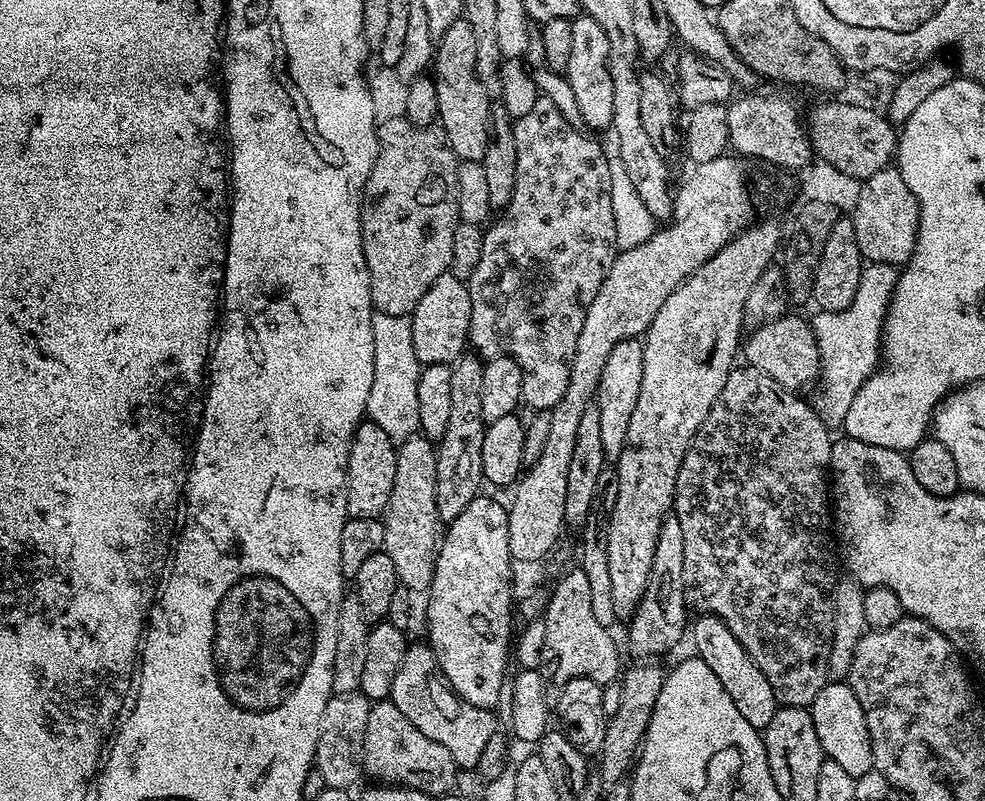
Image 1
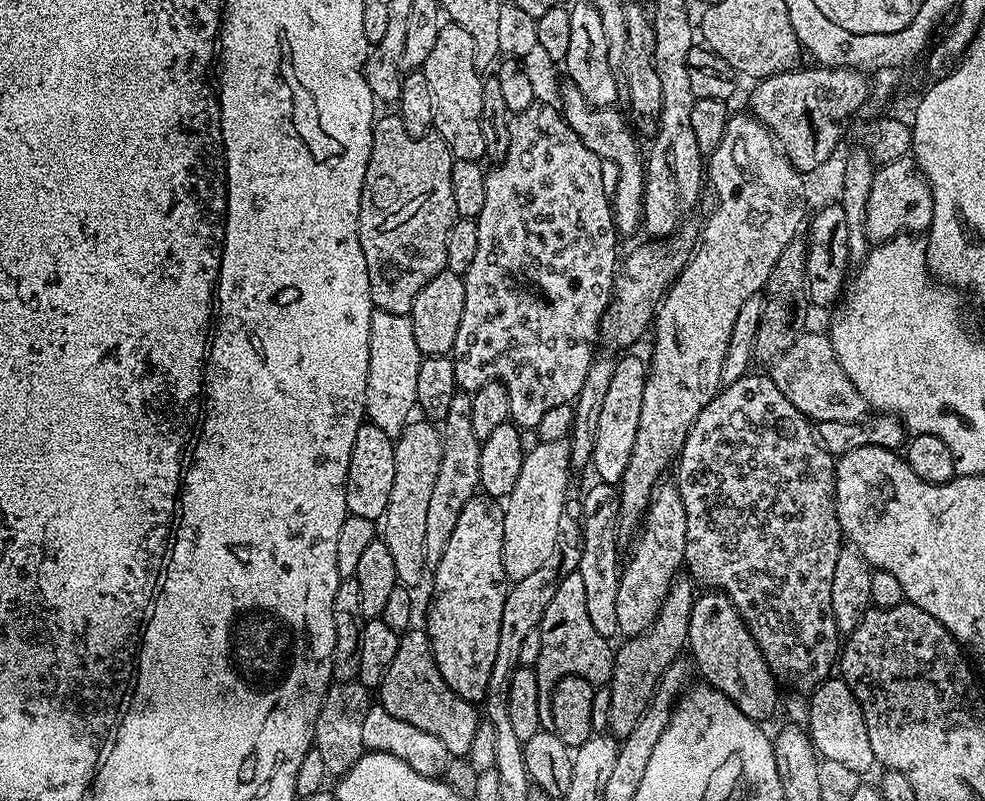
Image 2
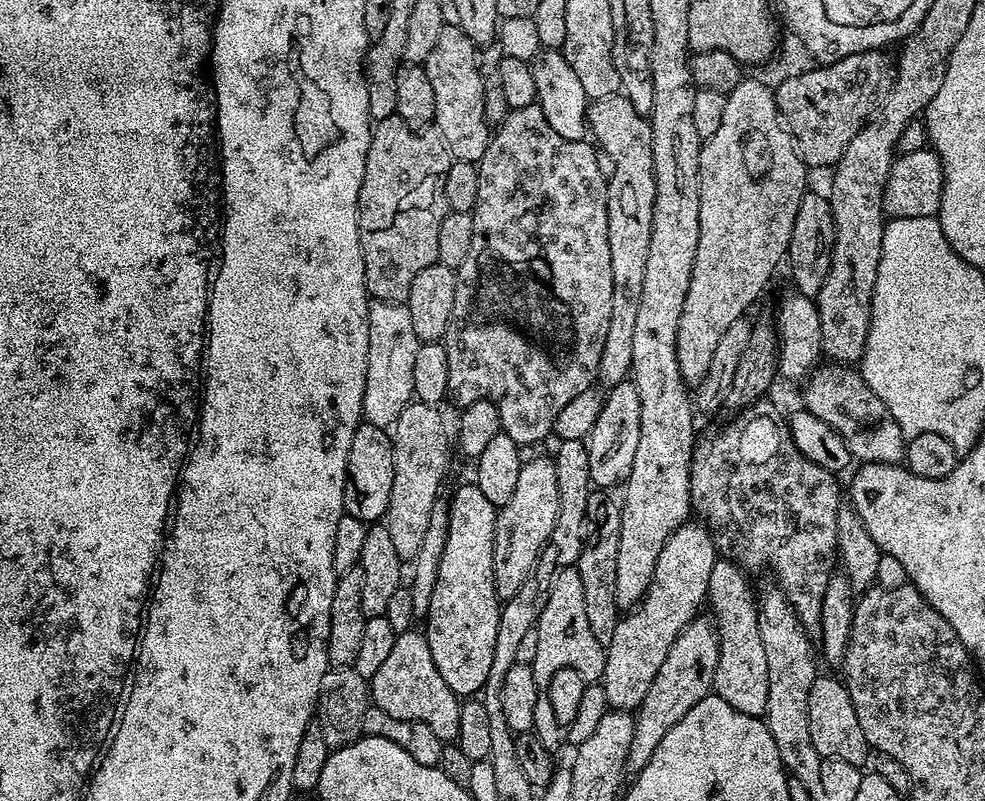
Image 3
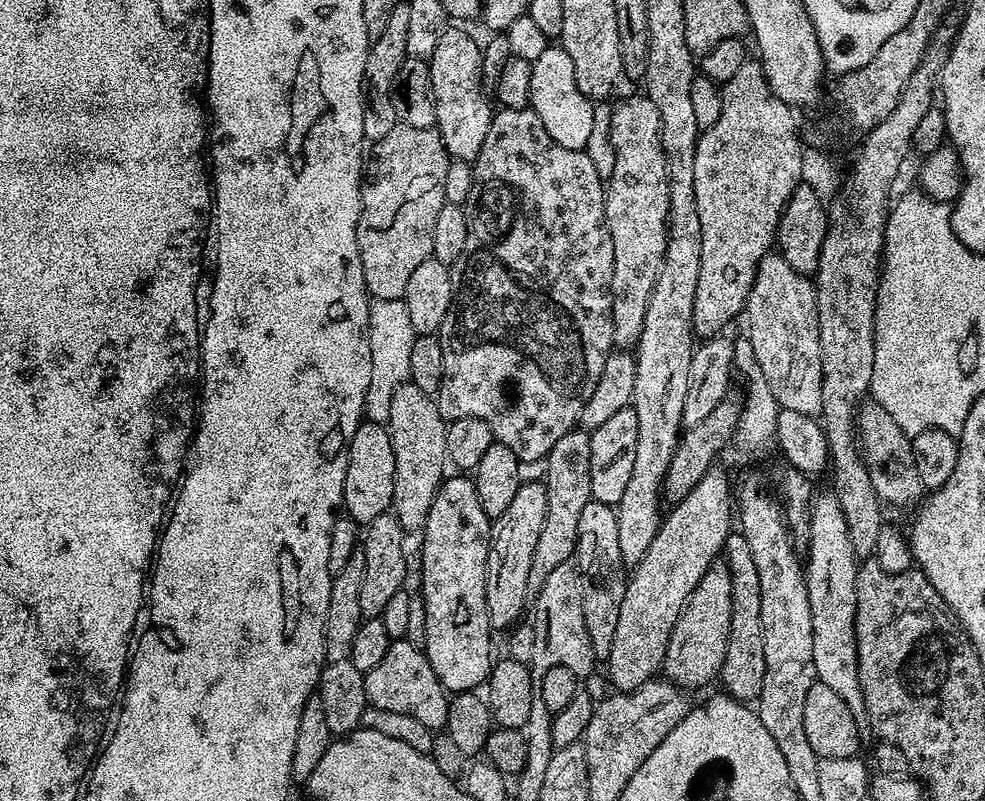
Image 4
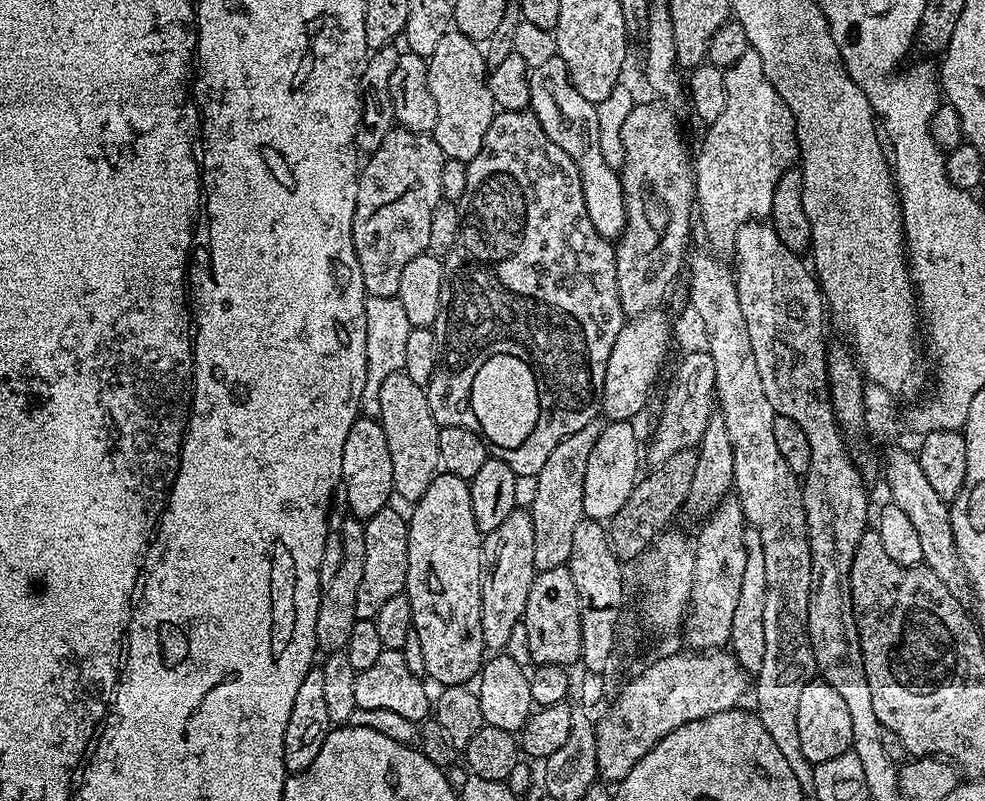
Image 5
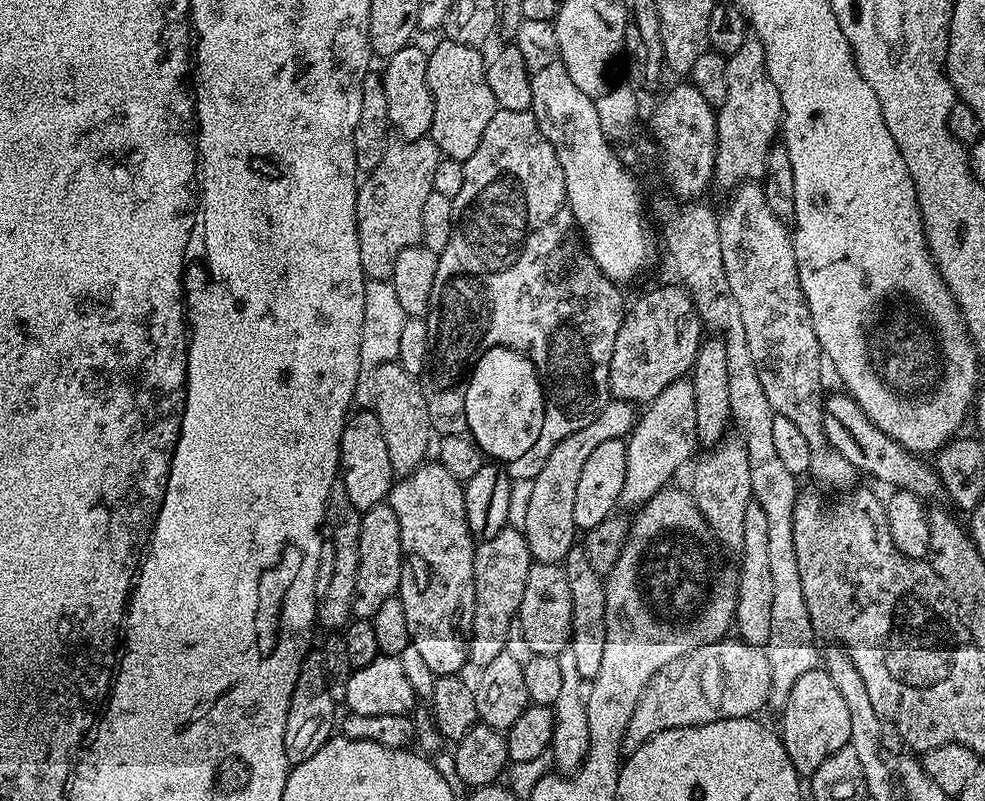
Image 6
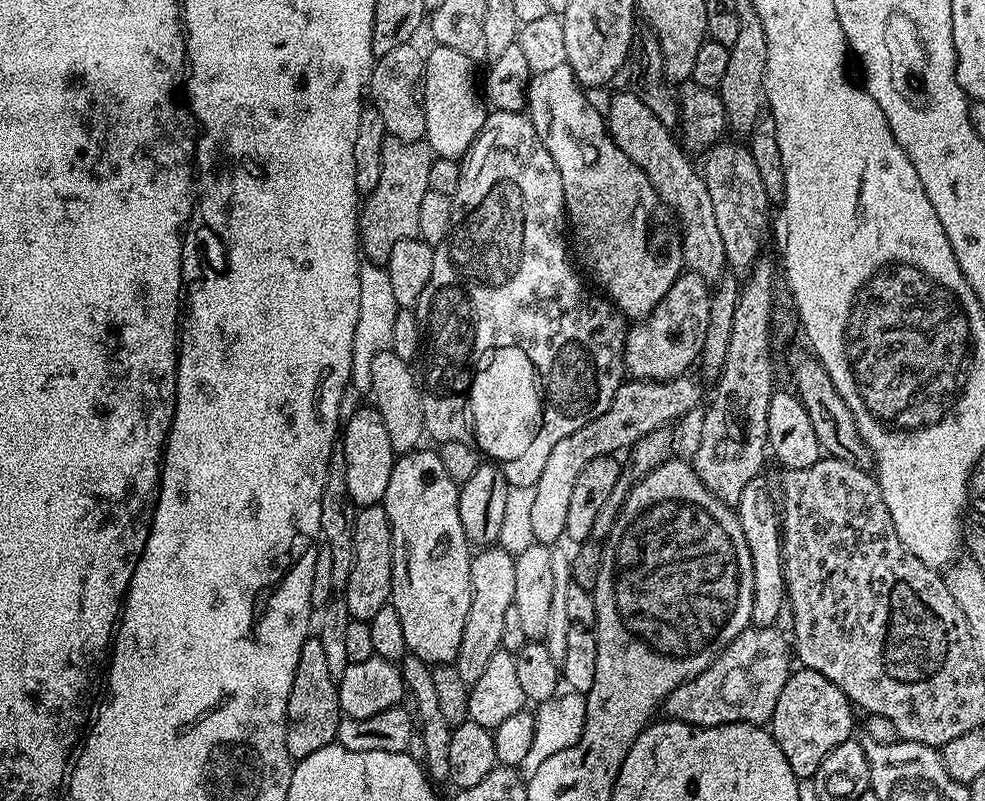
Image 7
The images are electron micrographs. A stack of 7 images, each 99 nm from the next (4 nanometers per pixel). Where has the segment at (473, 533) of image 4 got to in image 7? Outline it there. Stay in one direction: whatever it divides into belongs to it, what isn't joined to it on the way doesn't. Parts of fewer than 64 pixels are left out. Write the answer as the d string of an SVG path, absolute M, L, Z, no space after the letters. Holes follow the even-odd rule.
M413 450L397 455L395 457L390 482L386 486L386 494L382 501L388 521L392 527L392 598L391 606L398 612L399 621L402 622L403 637L405 646L411 655L422 658L430 666L438 664L452 664L458 654L458 646L462 642L462 634L466 626L466 614L470 614L470 598L472 597L472 587L470 586L470 562L473 553L470 551L470 545L466 534L462 530L462 518L458 514L458 502L460 501L460 489L446 474L446 469L442 467L442 458L439 451L424 452L425 450Z

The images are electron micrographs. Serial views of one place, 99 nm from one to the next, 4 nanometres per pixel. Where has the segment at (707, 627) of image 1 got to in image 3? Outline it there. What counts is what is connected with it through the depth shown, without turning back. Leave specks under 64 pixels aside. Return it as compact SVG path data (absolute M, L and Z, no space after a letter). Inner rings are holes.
M718 558L714 562L714 570L710 570L710 586L706 597L712 603L711 619L716 626L718 642L718 666L714 670L712 692L722 698L722 702L730 702L734 710L742 710L742 714L763 717L766 713L766 698L770 698L770 678L766 670L766 650L762 646L762 630L758 626L760 609L757 597L752 596L752 588L748 585L749 573L741 568L735 560Z

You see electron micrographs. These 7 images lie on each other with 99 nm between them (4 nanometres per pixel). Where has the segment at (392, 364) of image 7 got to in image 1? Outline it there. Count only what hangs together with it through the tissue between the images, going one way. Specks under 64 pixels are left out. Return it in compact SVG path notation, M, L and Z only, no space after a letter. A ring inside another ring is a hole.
M419 434L399 444L396 449L394 490L390 490L390 502L382 513L382 551L394 561L397 581L413 594L424 594L431 589L436 554L442 539L436 502L436 450L437 445L433 441Z

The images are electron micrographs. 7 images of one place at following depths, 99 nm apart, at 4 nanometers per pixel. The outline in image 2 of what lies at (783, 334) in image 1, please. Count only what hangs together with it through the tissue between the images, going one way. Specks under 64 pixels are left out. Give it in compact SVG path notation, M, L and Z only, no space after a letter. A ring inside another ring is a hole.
M823 331L801 332L794 343L771 365L771 368L770 375L774 386L778 386L778 390L782 390L784 397L803 416L807 416L813 422L825 420L855 424L869 415L869 404L862 398L862 394L858 394L858 390L854 390L854 382L846 378L846 370L842 370L838 362L838 354L834 354L832 340Z

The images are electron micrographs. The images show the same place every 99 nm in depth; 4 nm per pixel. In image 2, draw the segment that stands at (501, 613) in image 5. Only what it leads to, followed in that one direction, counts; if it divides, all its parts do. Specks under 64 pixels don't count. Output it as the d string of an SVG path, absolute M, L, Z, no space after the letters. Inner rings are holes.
M567 439L542 440L533 445L524 453L518 482L514 482L514 490L504 504L502 566L504 575L512 582L527 578L551 561L561 539L560 519L564 516L564 503L568 500L568 479L574 475Z

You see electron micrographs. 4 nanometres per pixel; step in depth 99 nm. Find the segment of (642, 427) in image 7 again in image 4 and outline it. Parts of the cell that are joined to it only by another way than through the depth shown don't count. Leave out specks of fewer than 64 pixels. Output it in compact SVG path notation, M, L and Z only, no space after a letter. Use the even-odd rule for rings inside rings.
M573 430L562 434L558 442L548 452L548 474L543 483L546 486L546 522L542 522L542 534L538 534L538 546L534 546L534 562L530 566L529 593L535 594L542 590L542 582L546 582L547 576L555 570L559 564L571 561L576 554L576 539L578 538L578 517L586 502L592 499L590 490L590 442L591 435L584 430Z

